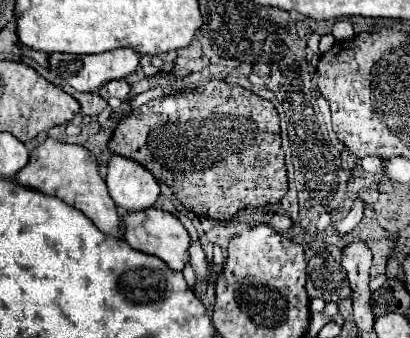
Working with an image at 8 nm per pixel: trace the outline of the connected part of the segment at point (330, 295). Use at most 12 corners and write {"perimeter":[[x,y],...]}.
{"perimeter":[[326,246],[308,260],[310,298],[352,294],[346,270]]}

